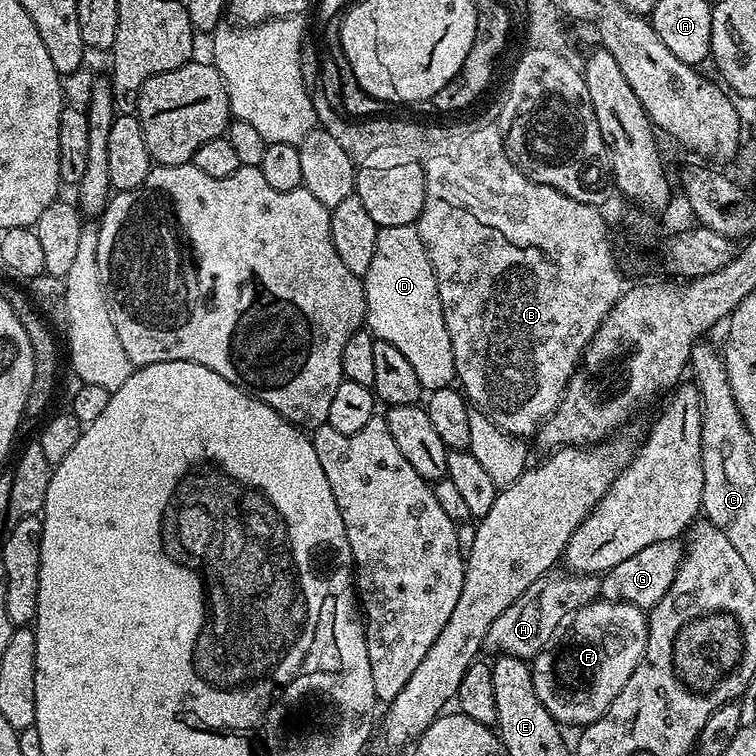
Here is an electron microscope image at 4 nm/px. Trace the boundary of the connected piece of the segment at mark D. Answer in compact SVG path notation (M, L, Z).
M415 224L406 226L386 226L380 229L378 243L374 245L374 258L370 270L362 278L366 294L367 331L382 342L390 342L410 361L414 375L418 377L421 389L425 393L453 387L456 380L454 349L450 347L450 330L446 330L446 318L442 314L442 302L438 298L438 282L434 278L434 266L430 254L422 242Z

